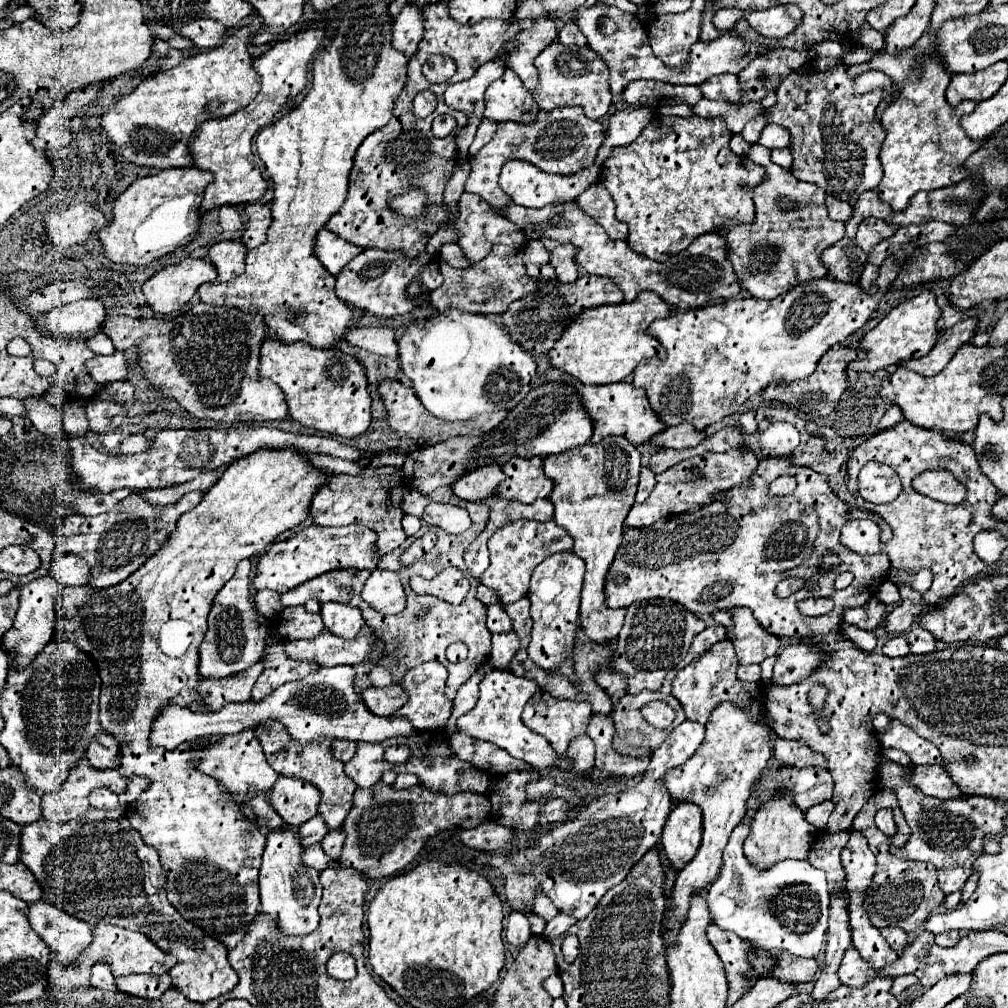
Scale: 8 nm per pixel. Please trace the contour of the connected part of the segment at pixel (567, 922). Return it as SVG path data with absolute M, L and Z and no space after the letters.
M559 913L557 917L553 917L547 925L545 925L545 931L543 931L543 937L547 939L547 941L551 941L551 939L555 939L555 937L559 937L559 935L563 935L571 925L575 925L577 923L577 919L573 919L573 917L569 917L569 915L563 915L563 913Z

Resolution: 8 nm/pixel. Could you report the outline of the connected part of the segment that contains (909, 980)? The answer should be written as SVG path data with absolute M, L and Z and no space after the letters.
M901 975L901 977L895 977L893 979L893 985L891 985L891 995L893 997L899 997L909 985L917 983L917 977L915 975Z

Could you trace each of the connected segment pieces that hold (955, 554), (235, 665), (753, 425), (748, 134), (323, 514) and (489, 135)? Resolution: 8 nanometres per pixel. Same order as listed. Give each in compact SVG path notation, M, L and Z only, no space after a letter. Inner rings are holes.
M901 421L899 425L895 425L891 429L881 429L879 433L875 433L873 437L869 437L867 441L863 441L861 445L857 445L853 449L853 453L847 461L847 477L849 477L847 489L857 499L857 507L875 511L893 529L891 541L883 543L879 549L889 555L891 569L907 569L907 571L929 569L929 571L933 571L933 585L925 595L915 593L907 583L899 585L899 593L905 599L901 601L899 607L895 607L887 615L887 619L885 619L887 631L891 631L891 633L909 631L913 621L923 613L925 607L929 607L927 599L931 599L931 607L939 607L939 605L943 605L943 601L947 597L953 595L953 591L957 587L961 587L961 583L967 583L969 579L973 579L973 575L989 577L989 575L997 573L995 565L985 565L973 551L973 537L981 529L995 529L997 527L995 523L1003 523L1003 521L995 521L991 515L991 507L999 499L999 493L991 485L991 481L981 473L971 445L949 439L937 431L921 429L909 421ZM869 461L885 463L897 471L897 475L903 483L903 491L899 493L899 497L895 501L885 503L885 505L873 505L859 495L857 473ZM929 469L951 471L963 483L963 487L967 491L963 503L945 505L941 501L935 501L935 499L929 499L929 497L917 493L913 489L911 481L919 473L929 471ZM909 597L915 597L915 599L909 599Z
M245 559L237 565L237 573L219 589L217 597L213 599L209 629L199 647L199 673L203 677L229 677L261 661L265 641L271 629L269 621L257 611L255 603L251 601L249 573L251 563Z
M747 411L739 417L739 423L741 423L741 429L743 433L755 433L757 431L757 421L755 421L755 413L753 411Z
M759 115L759 117L753 117L751 121L747 121L747 125L745 125L745 129L743 129L743 139L745 141L749 141L749 143L757 143L757 139L759 139L759 133L763 131L763 127L767 125L767 117L763 117L763 115Z
M389 449L389 451L381 451L381 453L371 453L363 459L359 459L359 463L357 463L359 467L367 467L369 463L371 463L371 467L391 465L391 467L395 467L395 473L391 473L391 475L365 477L363 473L361 475L331 473L327 483L313 495L313 501L311 501L311 513L313 513L315 523L323 525L323 527L359 523L359 525L365 525L377 533L377 553L385 555L385 553L393 551L395 547L399 547L407 539L407 535L401 527L401 519L405 515L405 511L403 511L405 481L401 475L401 467L403 467L405 459L407 459L405 453Z
M483 119L481 121L481 125L479 125L477 133L475 133L475 139L473 139L471 147L469 147L469 157L475 155L483 145L487 145L493 139L495 129L497 129L497 123L495 121L489 121L489 119Z

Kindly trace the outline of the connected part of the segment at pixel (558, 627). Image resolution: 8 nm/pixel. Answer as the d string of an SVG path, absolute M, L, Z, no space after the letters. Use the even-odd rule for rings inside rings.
M571 551L555 553L539 563L531 575L529 585L529 601L531 601L531 617L533 617L533 633L531 643L527 647L529 659L543 667L551 675L563 675L577 683L577 675L573 671L573 651L575 651L575 635L577 635L577 617L579 617L579 595L583 589L585 563Z

